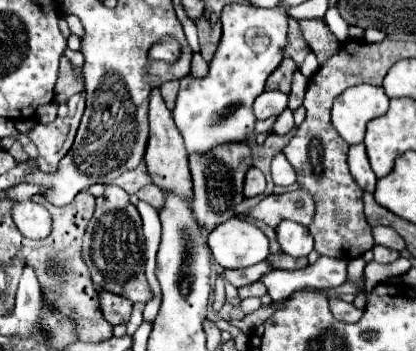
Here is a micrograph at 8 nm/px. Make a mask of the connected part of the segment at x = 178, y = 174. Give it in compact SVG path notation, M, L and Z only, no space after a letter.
M153 87L149 95L149 141L145 149L145 163L153 183L159 189L173 189L175 193L185 193L191 197L191 173L187 167L185 147L181 145L181 135L177 133L171 111L167 109L159 87Z

